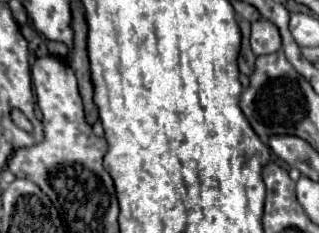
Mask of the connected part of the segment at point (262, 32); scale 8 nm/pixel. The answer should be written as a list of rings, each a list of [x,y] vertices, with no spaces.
[[[259,19],[251,25],[251,49],[255,55],[265,55],[265,53],[275,53],[281,49],[281,35],[279,29],[267,21]]]

